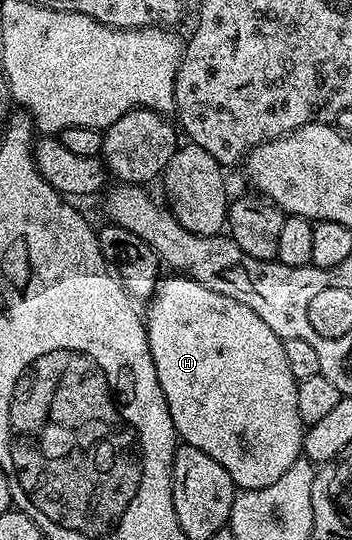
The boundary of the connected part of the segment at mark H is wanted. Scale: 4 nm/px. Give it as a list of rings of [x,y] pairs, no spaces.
[[[182,276],[164,277],[159,285],[155,288],[155,293],[149,299],[151,307],[145,310],[145,325],[147,328],[147,343],[149,344],[149,352],[153,356],[153,368],[157,372],[157,380],[161,384],[161,392],[165,396],[165,404],[169,408],[169,416],[173,416],[173,424],[175,425],[175,433],[186,445],[193,448],[201,448],[201,452],[205,452],[205,456],[213,456],[213,460],[217,460],[217,464],[221,464],[221,468],[225,468],[225,472],[229,472],[231,479],[235,481],[239,490],[256,490],[257,488],[269,488],[269,484],[273,484],[273,480],[281,480],[281,476],[285,476],[285,472],[289,472],[289,468],[303,454],[303,435],[305,427],[301,416],[297,416],[297,388],[298,382],[295,381],[293,372],[289,372],[289,363],[285,360],[285,348],[283,347],[284,339],[277,336],[277,332],[273,332],[273,328],[269,328],[269,324],[265,324],[265,320],[261,320],[261,316],[257,316],[257,312],[253,312],[253,308],[240,304],[237,300],[233,300],[230,296],[221,296],[221,292],[213,292],[213,288],[205,288],[205,284],[197,284],[197,280],[185,278]]]

